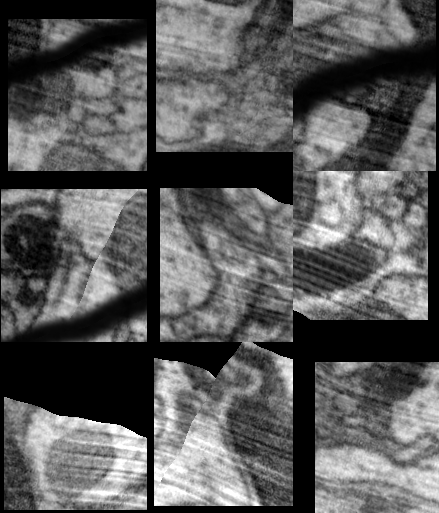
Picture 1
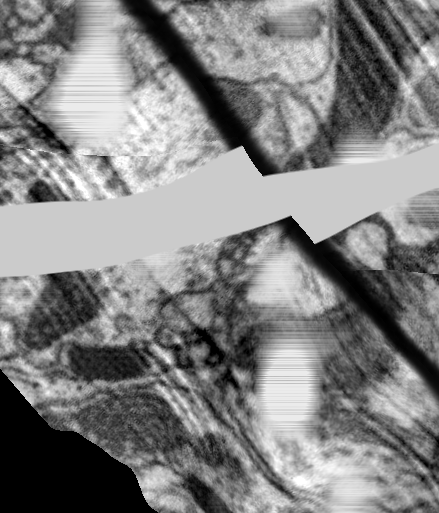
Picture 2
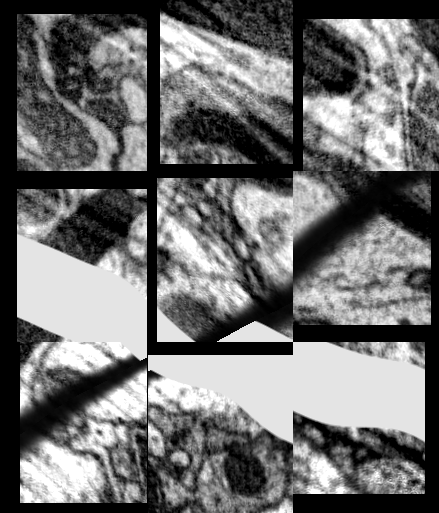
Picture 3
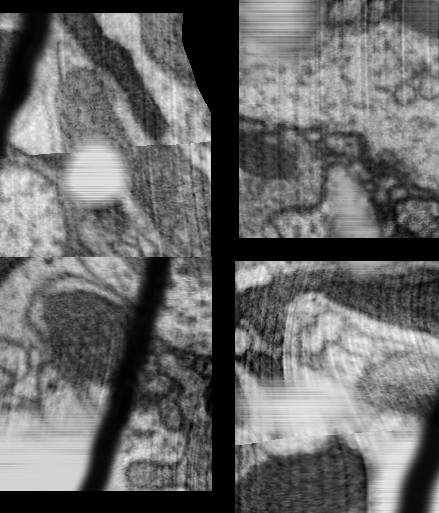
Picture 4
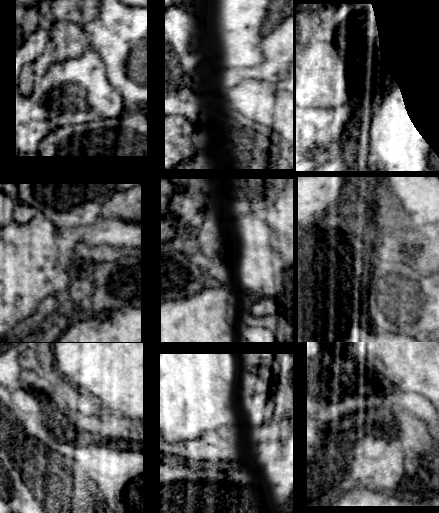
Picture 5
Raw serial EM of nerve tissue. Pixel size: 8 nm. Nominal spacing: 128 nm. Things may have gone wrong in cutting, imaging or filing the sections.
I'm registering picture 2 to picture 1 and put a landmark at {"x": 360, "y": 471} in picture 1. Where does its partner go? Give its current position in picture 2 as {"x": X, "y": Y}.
{"x": 239, "y": 412}

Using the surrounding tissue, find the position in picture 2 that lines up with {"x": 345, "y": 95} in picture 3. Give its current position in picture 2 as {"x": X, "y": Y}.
{"x": 393, "y": 448}

